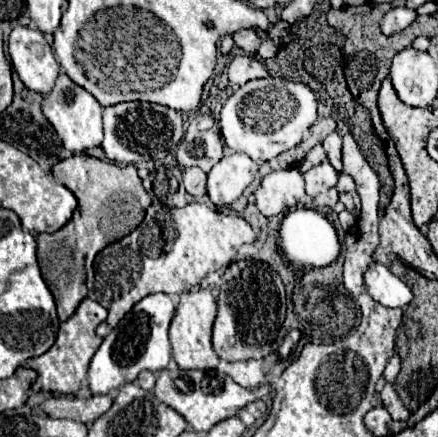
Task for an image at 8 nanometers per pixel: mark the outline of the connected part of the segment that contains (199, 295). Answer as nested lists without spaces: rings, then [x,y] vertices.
[[[193,290],[193,292],[183,292],[181,302],[177,306],[177,312],[171,320],[169,328],[169,340],[173,346],[173,360],[179,364],[183,370],[215,370],[219,364],[219,356],[213,350],[211,344],[211,332],[213,332],[213,322],[217,316],[217,300],[209,290]]]

